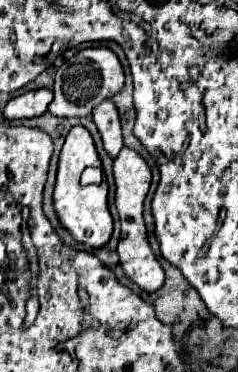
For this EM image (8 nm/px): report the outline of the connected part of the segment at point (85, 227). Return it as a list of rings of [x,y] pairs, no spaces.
[[[74,126],[68,132],[68,138],[62,146],[60,160],[58,160],[58,178],[54,188],[54,210],[56,216],[66,232],[80,244],[90,248],[102,248],[112,236],[112,216],[108,210],[108,184],[102,182],[100,186],[82,186],[80,174],[84,168],[100,168],[100,158],[94,148],[94,140],[84,126]]]

